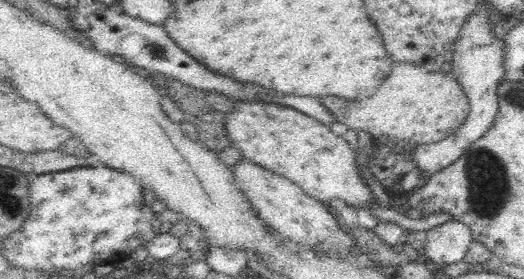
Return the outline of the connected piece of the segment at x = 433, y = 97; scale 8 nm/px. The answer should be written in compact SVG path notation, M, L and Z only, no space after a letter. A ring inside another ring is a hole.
M394 64L388 78L380 84L376 94L368 100L352 102L336 96L322 98L335 122L341 122L355 131L368 132L374 142L394 142L398 145L428 144L444 140L468 116L468 97L452 76L436 72L430 74L414 64Z

